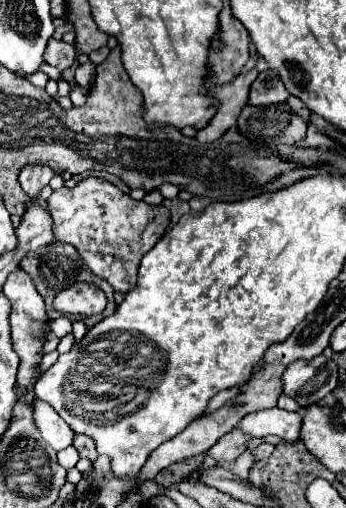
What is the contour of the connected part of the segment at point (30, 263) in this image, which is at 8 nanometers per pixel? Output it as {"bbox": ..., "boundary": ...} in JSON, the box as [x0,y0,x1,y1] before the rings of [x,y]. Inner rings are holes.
{"bbox":[19,241,115,327],"boundary":[[[57,241],[57,243],[51,243],[51,245],[47,245],[47,247],[39,249],[39,251],[33,251],[33,253],[29,253],[29,255],[23,257],[23,261],[21,261],[19,267],[21,267],[23,271],[27,271],[27,273],[31,275],[31,279],[35,281],[37,291],[41,293],[41,297],[43,297],[45,303],[47,303],[47,315],[51,315],[51,319],[57,319],[57,311],[53,309],[53,299],[55,299],[55,295],[57,295],[61,289],[69,287],[73,281],[91,281],[91,283],[95,283],[97,287],[101,287],[103,293],[107,295],[107,309],[105,309],[101,315],[87,319],[87,325],[89,325],[89,327],[93,327],[97,321],[101,321],[103,317],[107,317],[107,315],[111,315],[111,313],[115,311],[113,287],[111,287],[105,279],[101,279],[101,277],[89,273],[89,267],[87,267],[85,261],[79,257],[77,249],[71,247],[71,245],[67,245],[67,243],[59,243],[59,241]]]}

